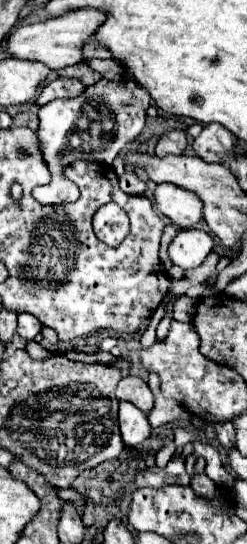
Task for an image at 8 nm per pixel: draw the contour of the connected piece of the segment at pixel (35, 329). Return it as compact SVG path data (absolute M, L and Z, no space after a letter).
M18 314L18 334L24 340L32 340L42 330L42 324L32 314Z

